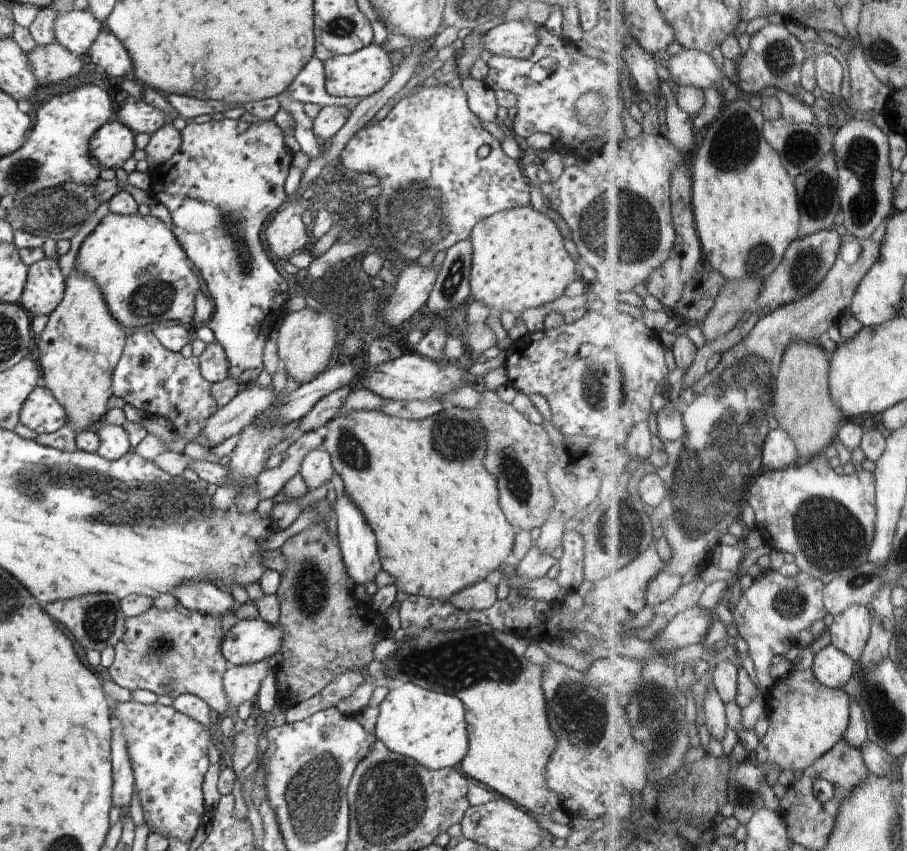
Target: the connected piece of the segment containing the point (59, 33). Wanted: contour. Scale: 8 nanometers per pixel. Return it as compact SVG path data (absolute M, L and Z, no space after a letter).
M72 10L54 20L54 38L66 50L86 57L92 42L104 28L104 22L90 12Z

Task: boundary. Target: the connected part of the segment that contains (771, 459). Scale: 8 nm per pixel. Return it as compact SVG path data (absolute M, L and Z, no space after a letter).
M782 428L774 429L768 434L762 456L765 470L788 468L798 460L798 456L801 456L801 450L798 450L793 434L788 434Z

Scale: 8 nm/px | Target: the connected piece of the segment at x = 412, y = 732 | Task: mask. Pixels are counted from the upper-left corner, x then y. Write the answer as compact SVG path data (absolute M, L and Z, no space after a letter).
M406 682L390 688L379 710L374 732L388 750L414 759L428 770L457 768L466 756L469 738L466 712L460 698Z

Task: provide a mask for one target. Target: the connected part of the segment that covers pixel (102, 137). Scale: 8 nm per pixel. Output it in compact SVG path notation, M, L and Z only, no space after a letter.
M119 120L108 121L90 138L90 154L101 168L118 169L136 150L136 135Z

